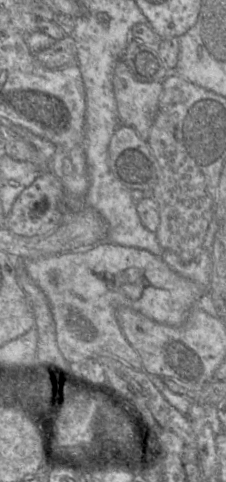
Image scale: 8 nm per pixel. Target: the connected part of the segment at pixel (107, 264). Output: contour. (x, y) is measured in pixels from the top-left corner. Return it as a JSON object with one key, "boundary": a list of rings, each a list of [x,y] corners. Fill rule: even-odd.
{"boundary":[[[109,241],[101,242],[91,248],[78,251],[78,252],[63,253],[63,254],[53,255],[47,258],[41,258],[36,260],[24,260],[24,266],[30,278],[43,291],[43,293],[45,294],[48,300],[51,313],[56,326],[57,346],[60,352],[62,353],[63,357],[69,363],[82,363],[92,357],[99,357],[100,355],[112,355],[117,359],[121,360],[122,362],[126,363],[127,365],[129,365],[130,367],[134,368],[135,370],[142,370],[143,366],[142,366],[142,360],[140,355],[127,341],[126,337],[124,336],[118,324],[118,321],[116,318],[116,312],[118,308],[129,307],[157,323],[176,327],[176,326],[182,325],[185,322],[188,316],[188,313],[192,309],[192,307],[194,307],[197,304],[198,300],[202,297],[204,293],[208,292],[207,290],[202,289],[200,286],[198,286],[194,282],[175,273],[163,261],[162,257],[153,255],[147,250],[120,246],[120,245],[111,243]]]}

